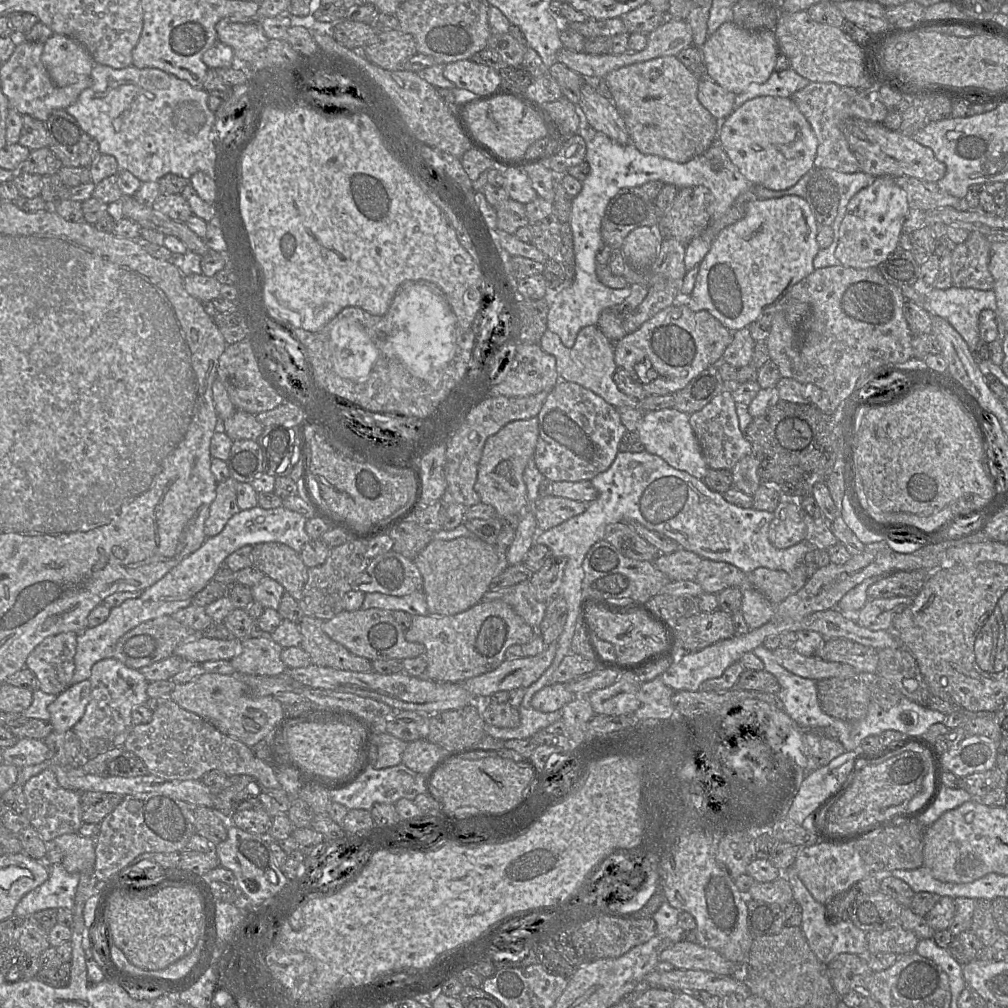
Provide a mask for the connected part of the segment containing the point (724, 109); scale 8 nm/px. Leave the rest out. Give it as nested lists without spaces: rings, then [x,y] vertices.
[[[699,79],[697,98],[715,118],[727,118],[734,109],[736,95],[716,84],[711,79]]]

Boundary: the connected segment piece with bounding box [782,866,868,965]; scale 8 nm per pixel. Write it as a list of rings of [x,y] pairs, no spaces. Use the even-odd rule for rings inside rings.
[[[791,866],[782,875],[786,877],[793,891],[793,900],[802,908],[801,929],[814,954],[820,961],[828,965],[836,956],[841,953],[851,953],[860,956],[868,954],[867,932],[856,927],[850,920],[830,924],[825,918],[825,905],[816,901],[809,890],[800,880],[797,872]]]

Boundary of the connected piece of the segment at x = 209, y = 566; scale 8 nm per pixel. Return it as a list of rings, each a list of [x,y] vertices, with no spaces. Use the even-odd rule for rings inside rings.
[[[256,506],[234,514],[221,532],[208,537],[199,549],[184,558],[158,582],[144,590],[140,597],[129,599],[118,607],[111,608],[105,622],[78,633],[74,657],[75,671],[71,683],[76,684],[89,679],[93,665],[100,660],[112,658],[117,642],[131,629],[148,620],[173,615],[192,604],[194,596],[212,579],[214,580],[214,575],[225,559],[239,548],[264,542],[279,542],[300,554],[304,544],[310,540],[305,529],[306,522],[307,519],[302,514],[283,506],[272,509]]]

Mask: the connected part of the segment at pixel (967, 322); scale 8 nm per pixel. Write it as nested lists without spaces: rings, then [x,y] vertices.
[[[933,287],[919,304],[932,315],[947,320],[962,336],[973,352],[980,340],[979,315],[984,309],[996,311],[996,296],[993,290],[974,288],[947,289]]]

